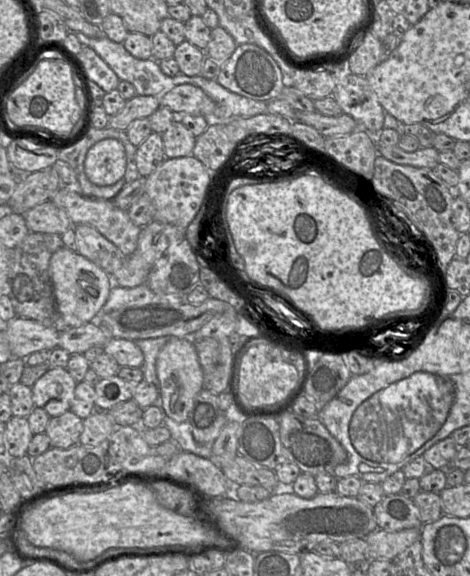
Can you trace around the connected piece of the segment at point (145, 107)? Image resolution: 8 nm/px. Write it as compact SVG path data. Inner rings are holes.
M136 95L126 100L123 109L110 116L109 127L126 130L136 119L149 118L160 107L160 97L152 95Z

